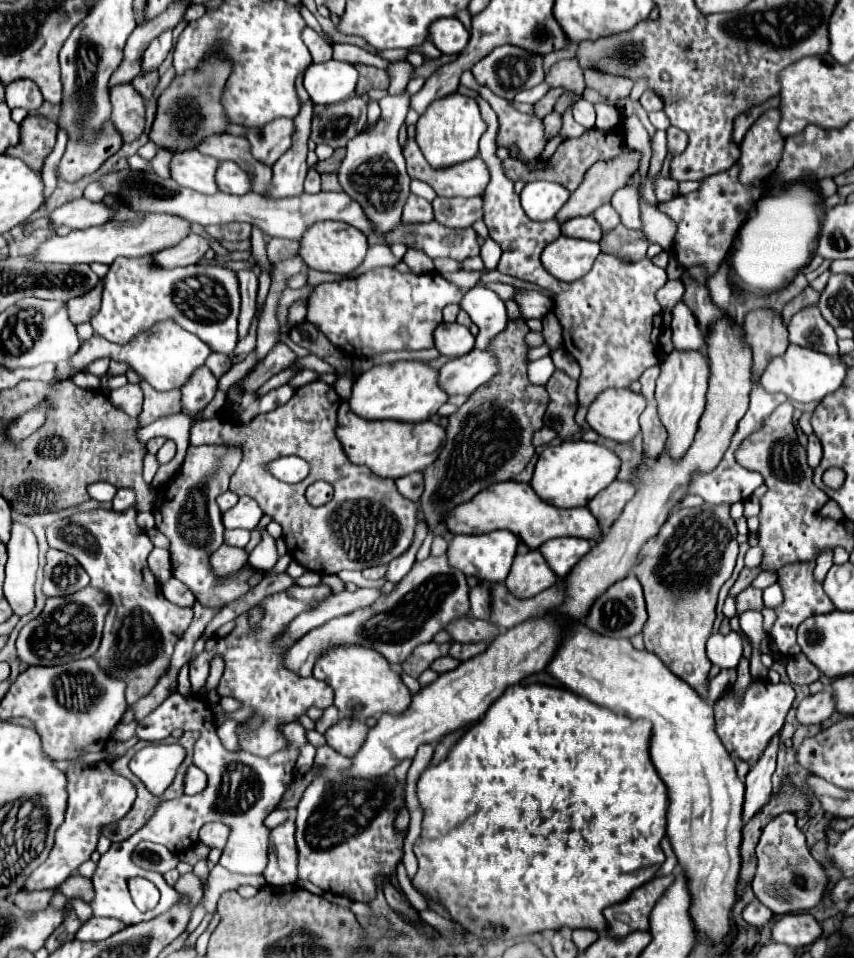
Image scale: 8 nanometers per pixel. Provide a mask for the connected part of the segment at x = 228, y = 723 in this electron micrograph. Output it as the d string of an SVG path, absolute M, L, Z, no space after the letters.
M225 719L217 729L217 733L223 739L223 745L227 749L237 749L237 727L239 727L239 721Z

